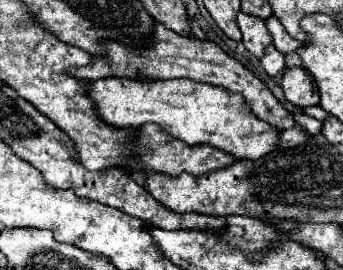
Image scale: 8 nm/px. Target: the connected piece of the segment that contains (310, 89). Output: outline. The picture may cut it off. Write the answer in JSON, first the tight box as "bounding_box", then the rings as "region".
{"bounding_box":[282,67,320,107],"region":[[[292,67],[284,71],[282,89],[286,99],[296,107],[308,107],[320,103],[320,93],[312,75],[302,67]]]}

